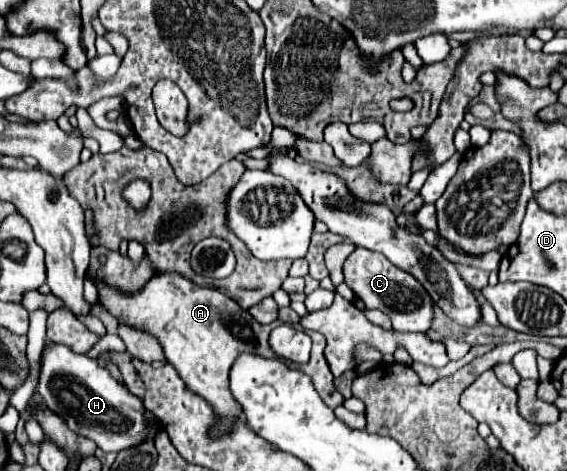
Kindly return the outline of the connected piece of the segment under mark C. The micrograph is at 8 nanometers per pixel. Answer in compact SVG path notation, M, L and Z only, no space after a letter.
M357 247L343 265L345 283L351 287L357 299L365 303L367 309L379 309L391 317L393 329L397 331L427 331L433 317L433 301L425 293L423 285L409 273L397 269L389 259L371 249Z

